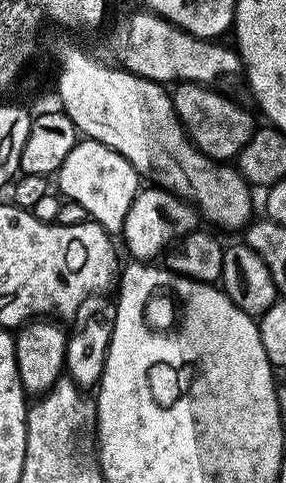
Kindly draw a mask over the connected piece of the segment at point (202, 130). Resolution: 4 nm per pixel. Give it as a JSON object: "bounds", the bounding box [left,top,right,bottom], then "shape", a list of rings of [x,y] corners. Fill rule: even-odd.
{"bounds":[173,82,257,159],"shape":[[[179,82],[173,90],[173,101],[175,114],[179,117],[183,129],[191,137],[196,148],[208,158],[238,159],[241,148],[245,148],[245,144],[257,129],[257,123],[251,119],[251,114],[245,107],[238,106],[226,93],[201,86],[198,82]]]}

